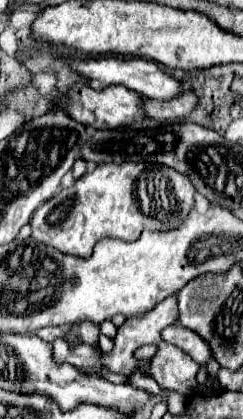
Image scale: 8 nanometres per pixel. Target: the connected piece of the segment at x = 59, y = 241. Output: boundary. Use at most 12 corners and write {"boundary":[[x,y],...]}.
{"boundary":[[99,164],[35,210],[33,240],[89,258],[113,236],[177,228],[189,178]]}

